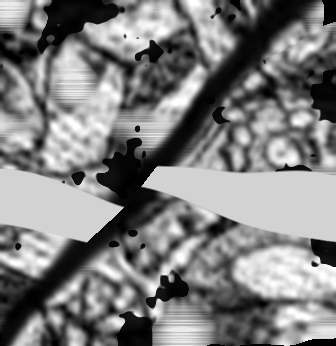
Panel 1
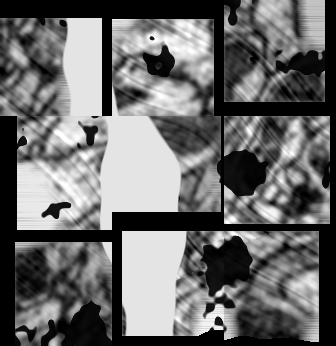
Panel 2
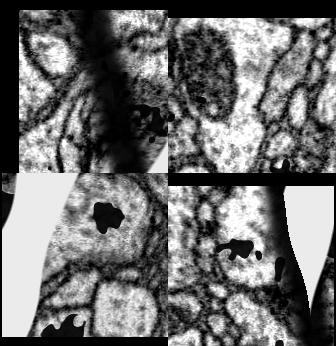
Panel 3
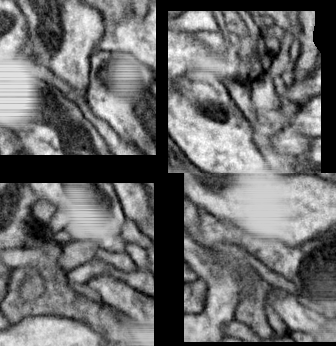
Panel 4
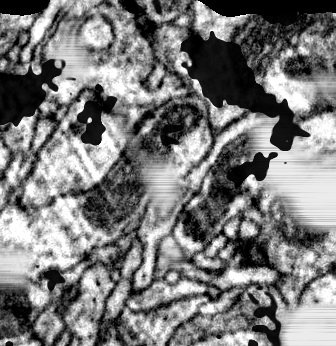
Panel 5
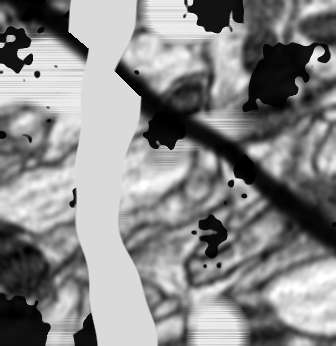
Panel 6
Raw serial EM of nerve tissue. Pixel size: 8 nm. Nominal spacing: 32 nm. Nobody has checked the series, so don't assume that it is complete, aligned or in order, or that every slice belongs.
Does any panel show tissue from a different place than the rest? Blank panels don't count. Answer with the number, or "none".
3

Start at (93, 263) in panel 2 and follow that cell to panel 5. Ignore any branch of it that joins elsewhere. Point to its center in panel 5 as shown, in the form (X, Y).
(82, 317)

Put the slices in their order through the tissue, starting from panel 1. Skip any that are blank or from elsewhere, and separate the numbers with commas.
1, 6, 4, 2, 5

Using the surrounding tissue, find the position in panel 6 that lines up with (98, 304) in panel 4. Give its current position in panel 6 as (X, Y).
(267, 253)

